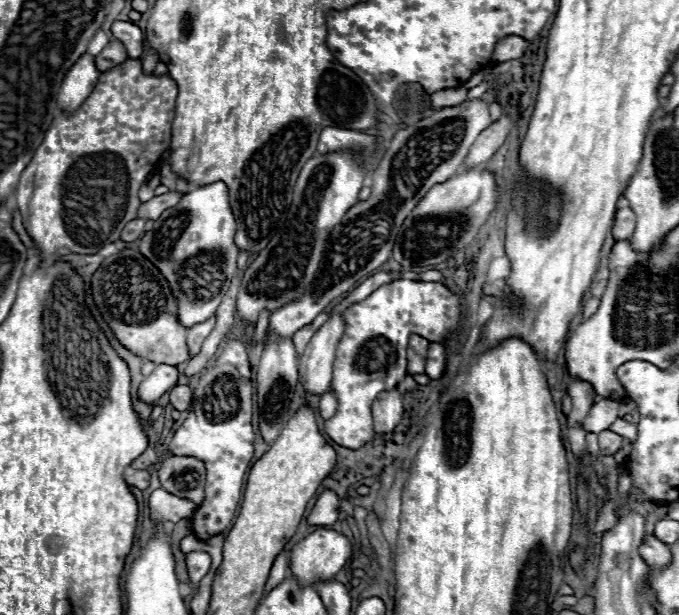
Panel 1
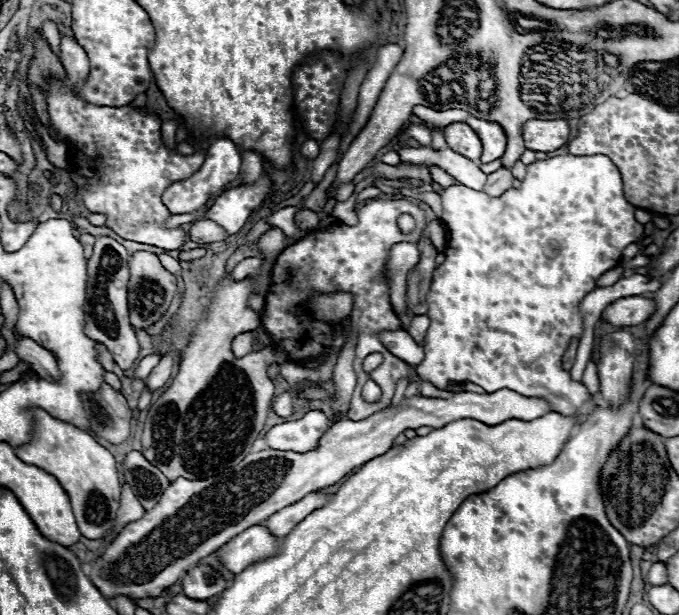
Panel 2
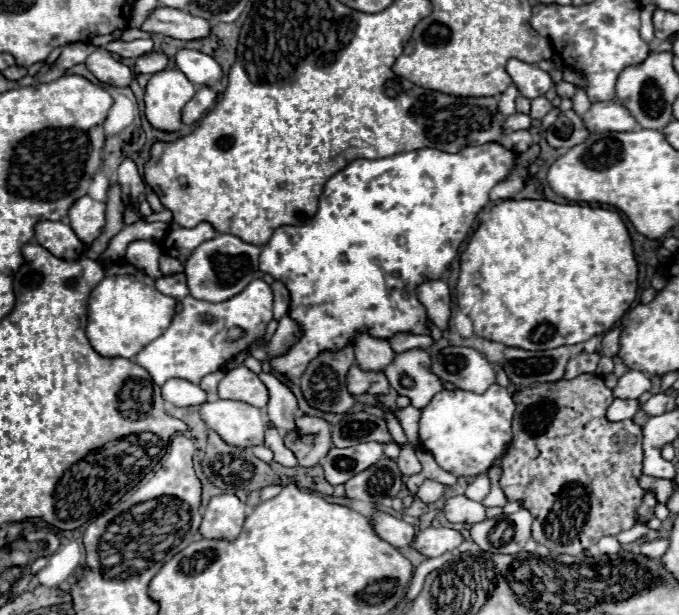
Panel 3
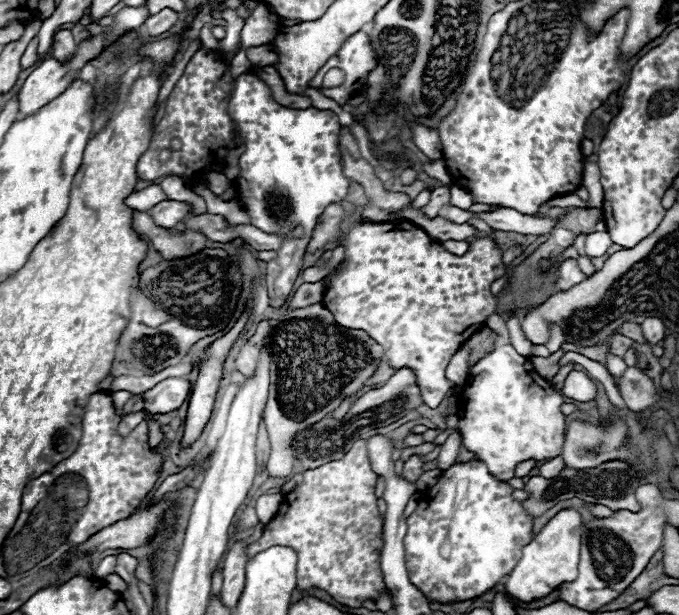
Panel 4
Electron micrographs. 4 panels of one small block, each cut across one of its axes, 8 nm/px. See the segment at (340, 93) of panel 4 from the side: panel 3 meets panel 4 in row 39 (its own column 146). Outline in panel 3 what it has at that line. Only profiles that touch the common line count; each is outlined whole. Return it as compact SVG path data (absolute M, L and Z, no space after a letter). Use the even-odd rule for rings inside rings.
M170 274L156 280L156 288L166 296L176 296L182 302L180 314L174 316L170 328L156 338L140 356L134 358L136 364L146 368L152 376L152 380L162 386L166 380L182 378L192 384L200 384L202 376L208 372L220 370L228 360L238 356L246 346L250 346L254 340L264 336L268 322L272 320L272 290L264 280L254 280L248 284L240 294L236 294L232 300L226 302L204 302L192 298L186 286L184 274ZM240 326L244 330L244 336L238 340L228 340L228 330Z

